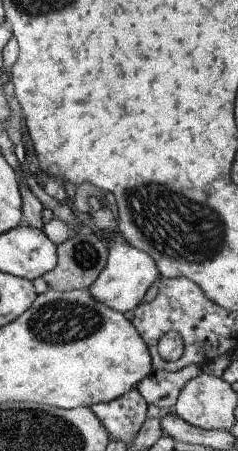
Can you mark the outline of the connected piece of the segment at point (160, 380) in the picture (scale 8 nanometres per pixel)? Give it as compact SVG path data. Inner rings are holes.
M196 364L184 366L176 372L152 370L150 375L140 381L135 390L146 403L151 403L158 409L171 410L184 384L200 373L202 373L201 366Z

